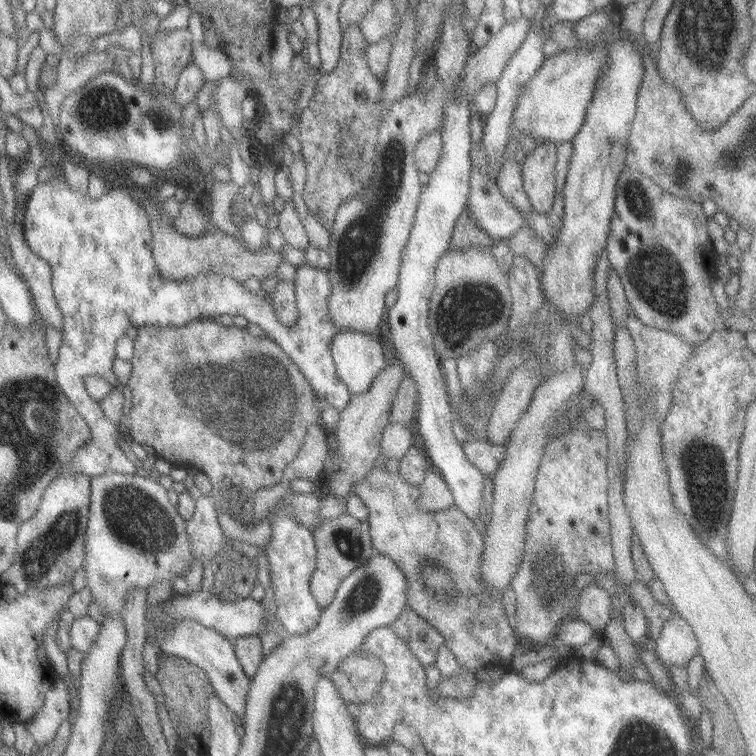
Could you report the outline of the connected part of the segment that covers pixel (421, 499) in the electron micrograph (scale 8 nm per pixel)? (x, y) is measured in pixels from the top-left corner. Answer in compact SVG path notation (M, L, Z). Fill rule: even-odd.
M431 465L425 469L423 480L418 486L416 503L417 509L423 511L423 513L445 511L452 506L449 487Z

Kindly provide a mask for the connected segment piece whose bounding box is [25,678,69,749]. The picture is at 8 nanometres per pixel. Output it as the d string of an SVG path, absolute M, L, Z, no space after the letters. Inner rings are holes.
M58 678L53 686L44 692L41 708L25 723L27 734L33 738L33 749L53 740L58 726L67 717L68 701L68 691Z

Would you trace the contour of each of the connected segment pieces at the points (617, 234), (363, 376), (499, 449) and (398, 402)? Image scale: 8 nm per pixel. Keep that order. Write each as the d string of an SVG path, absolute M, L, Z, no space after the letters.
M623 168L616 180L613 214L606 238L604 253L611 269L620 275L624 297L634 315L645 325L666 330L681 336L681 342L699 345L714 331L724 326L720 319L720 309L711 295L711 280L715 277L717 257L707 236L706 220L700 204L692 204L660 190L649 182L649 188L635 184L633 178L645 178L636 171Z
M350 330L337 332L332 336L329 350L334 362L335 375L351 395L367 391L371 387L373 379L387 367L383 345L376 335L359 334L358 332L350 332Z
M467 438L459 446L465 454L465 459L484 475L495 474L498 464L505 457L505 443L503 445L491 445L487 442Z
M404 375L399 382L399 387L390 407L388 424L401 424L407 428L413 428L416 402L415 383L411 377Z

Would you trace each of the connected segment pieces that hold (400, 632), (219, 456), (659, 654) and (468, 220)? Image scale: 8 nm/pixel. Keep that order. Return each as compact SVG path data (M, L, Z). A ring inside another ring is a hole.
M405 608L392 622L393 632L407 645L421 667L434 665L442 636L415 611Z
M197 319L189 321L181 326L158 327L143 325L136 327L136 335L133 341L132 357L130 358L131 372L127 388L131 392L131 409L129 410L129 436L132 441L151 447L154 455L169 462L174 468L187 467L195 471L201 471L207 476L212 488L225 491L225 484L232 484L233 497L237 498L238 505L249 507L254 492L259 489L269 488L278 484L282 478L283 469L293 458L295 458L305 434L307 427L313 422L320 420L319 399L313 395L311 387L303 379L303 375L295 367L287 355L268 337L254 337L248 332L248 327L238 329L234 326L223 326L219 319Z
M676 613L663 623L659 636L654 640L657 660L668 670L685 668L697 652L696 640L688 624Z
M463 211L455 221L454 229L450 238L451 250L465 248L489 248L494 245L494 240L489 238L467 211Z

